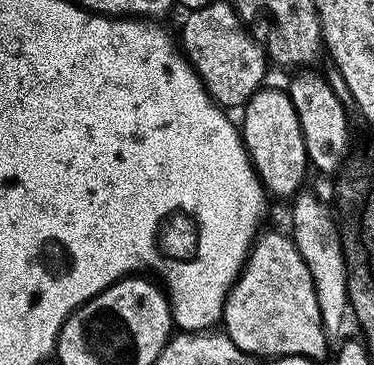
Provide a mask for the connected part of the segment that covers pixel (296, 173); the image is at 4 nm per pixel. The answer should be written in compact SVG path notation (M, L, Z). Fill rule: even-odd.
M262 91L244 110L243 138L253 166L266 190L274 197L296 198L302 192L305 169L310 168L305 136L299 123L299 115L293 106L294 98L285 93Z

